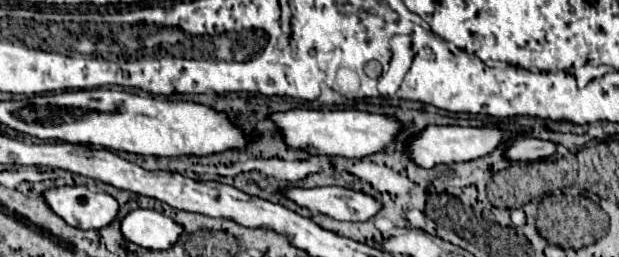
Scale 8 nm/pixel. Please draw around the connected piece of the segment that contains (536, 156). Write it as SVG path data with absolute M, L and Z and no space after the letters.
M520 138L512 146L506 148L504 156L508 160L534 162L534 160L540 160L540 158L548 158L550 154L554 154L554 150L556 150L556 144L552 144L552 142L538 140L538 138Z

